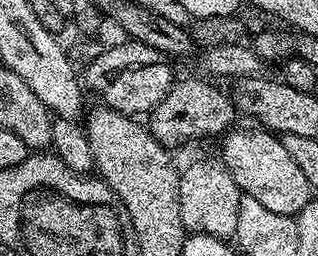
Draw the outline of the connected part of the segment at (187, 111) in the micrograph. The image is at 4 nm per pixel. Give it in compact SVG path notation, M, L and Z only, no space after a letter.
M180 77L172 85L165 100L161 100L161 104L157 104L149 115L151 135L168 148L175 148L178 142L191 142L194 138L209 138L213 134L226 135L236 125L237 111L232 95L228 91L226 94L225 91L218 90L211 83L214 81L198 77Z

